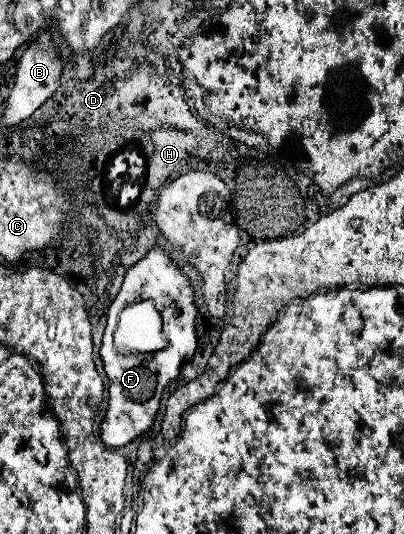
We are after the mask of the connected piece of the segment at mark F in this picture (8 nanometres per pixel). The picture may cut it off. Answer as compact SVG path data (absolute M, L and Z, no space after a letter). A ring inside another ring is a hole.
M152 248L138 264L128 268L122 288L114 302L108 308L108 324L104 330L104 342L100 348L100 356L104 362L104 370L110 380L110 400L106 416L100 424L100 438L110 448L120 448L132 442L136 436L144 434L158 412L162 390L170 380L174 380L182 366L194 356L196 350L196 302L194 302L194 288L190 284L190 278L172 262L172 258L162 248ZM152 298L156 302L158 312L164 320L164 334L168 338L168 348L152 352L152 354L140 354L140 352L118 352L114 346L114 328L118 314L134 304Z

